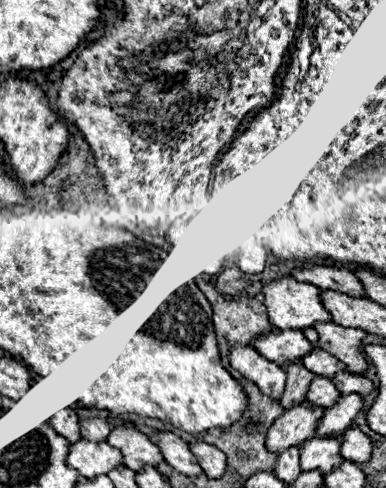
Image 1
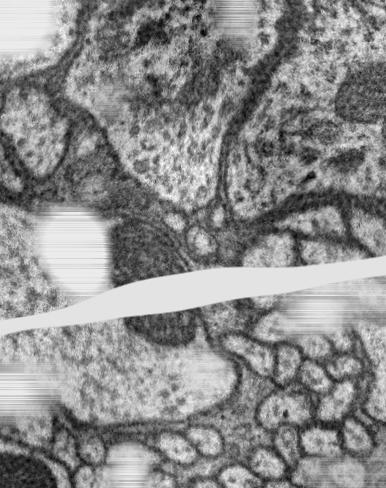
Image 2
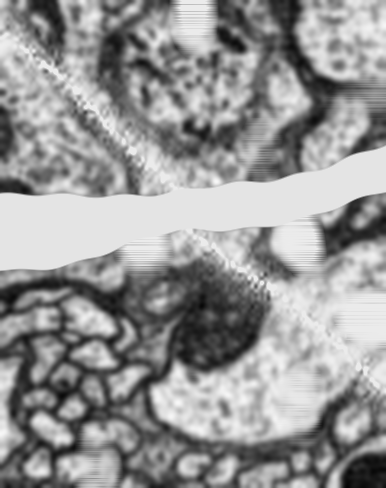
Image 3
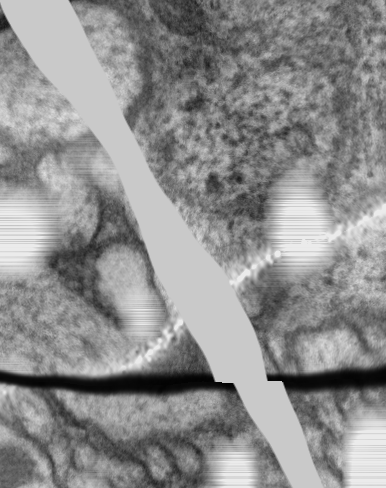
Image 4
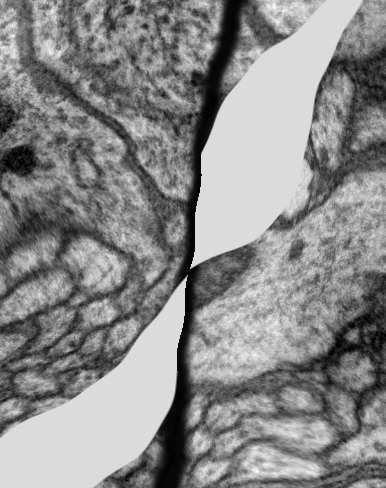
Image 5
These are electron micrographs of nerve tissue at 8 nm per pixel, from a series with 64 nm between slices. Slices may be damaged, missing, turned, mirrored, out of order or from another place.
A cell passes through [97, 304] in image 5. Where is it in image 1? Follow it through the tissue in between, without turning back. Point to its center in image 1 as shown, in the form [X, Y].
[282, 347]

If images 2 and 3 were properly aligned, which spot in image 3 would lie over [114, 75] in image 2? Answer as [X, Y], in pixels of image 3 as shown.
[248, 95]

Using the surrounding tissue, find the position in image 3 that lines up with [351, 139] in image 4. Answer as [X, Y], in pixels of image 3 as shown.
[92, 58]

